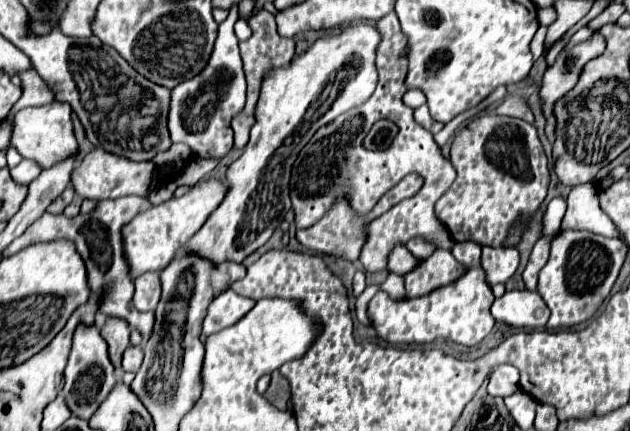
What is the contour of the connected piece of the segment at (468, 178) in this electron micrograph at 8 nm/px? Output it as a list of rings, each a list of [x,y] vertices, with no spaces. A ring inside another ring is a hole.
[[[484,115],[468,123],[452,141],[450,163],[458,171],[452,187],[438,199],[434,211],[454,241],[474,241],[500,247],[512,221],[528,221],[548,191],[548,159],[536,127],[528,121]]]

